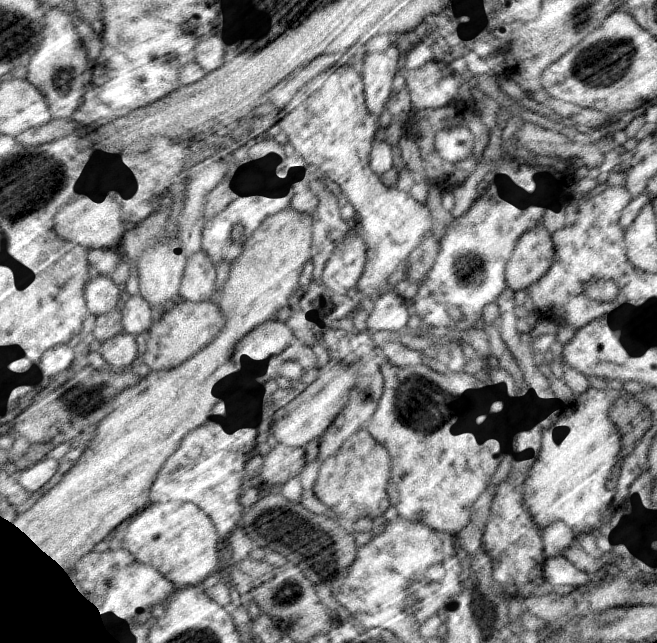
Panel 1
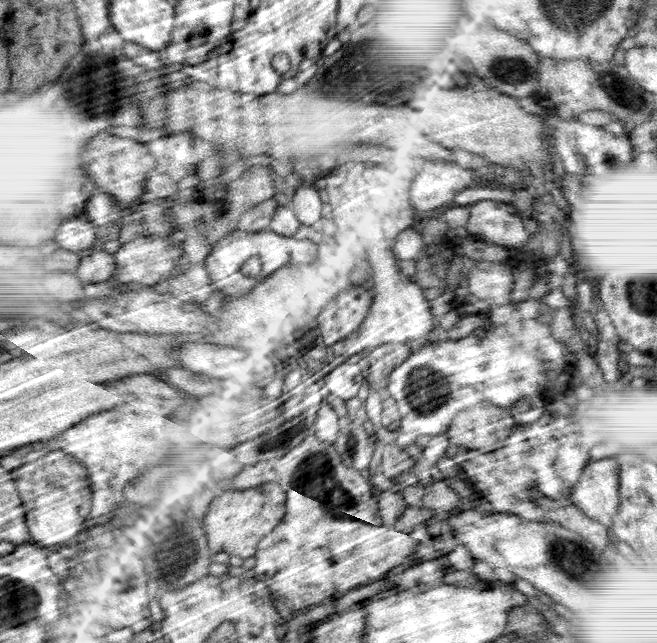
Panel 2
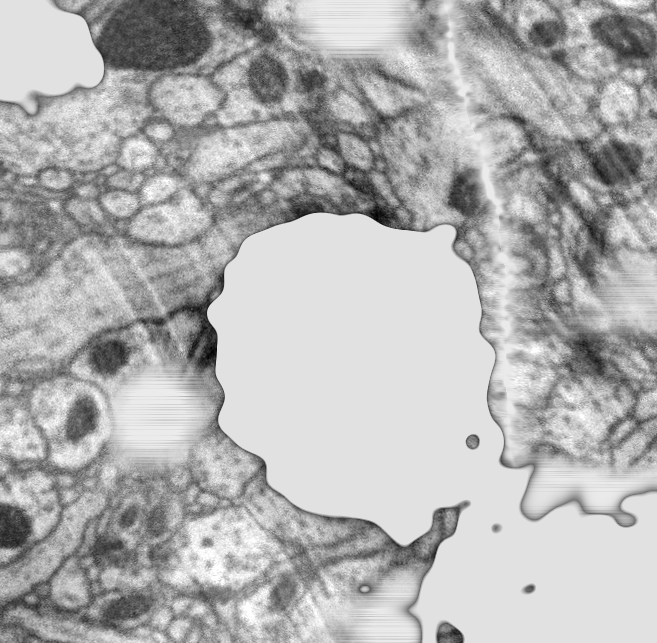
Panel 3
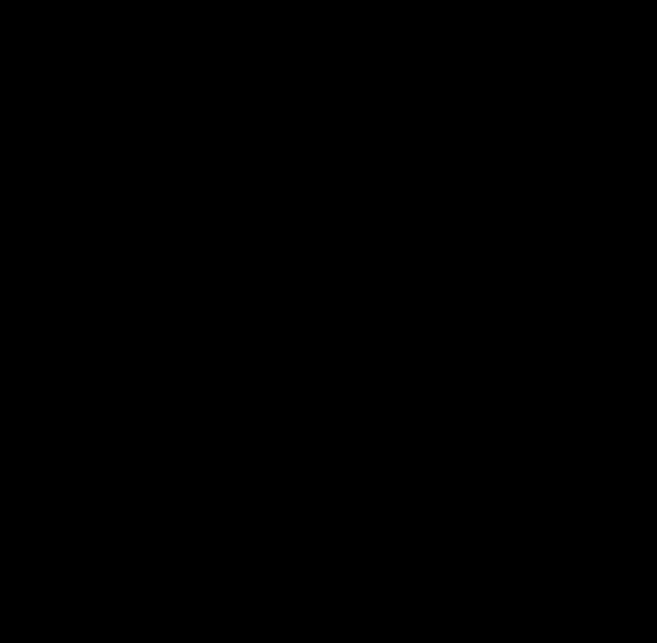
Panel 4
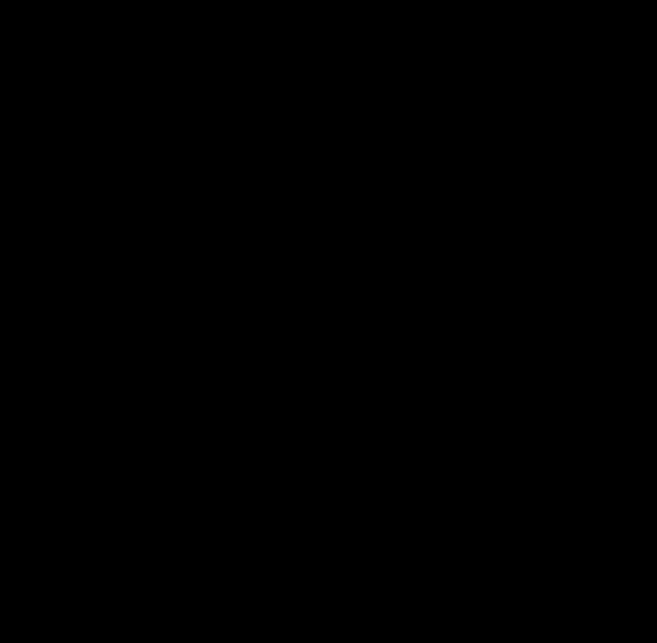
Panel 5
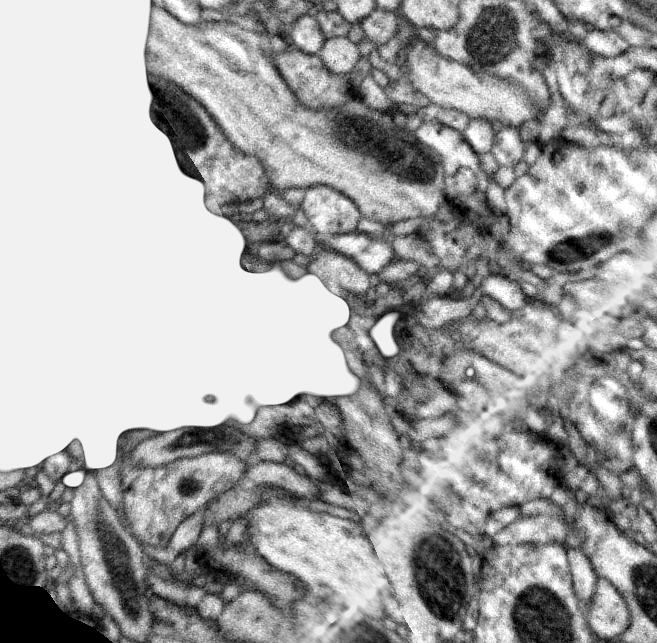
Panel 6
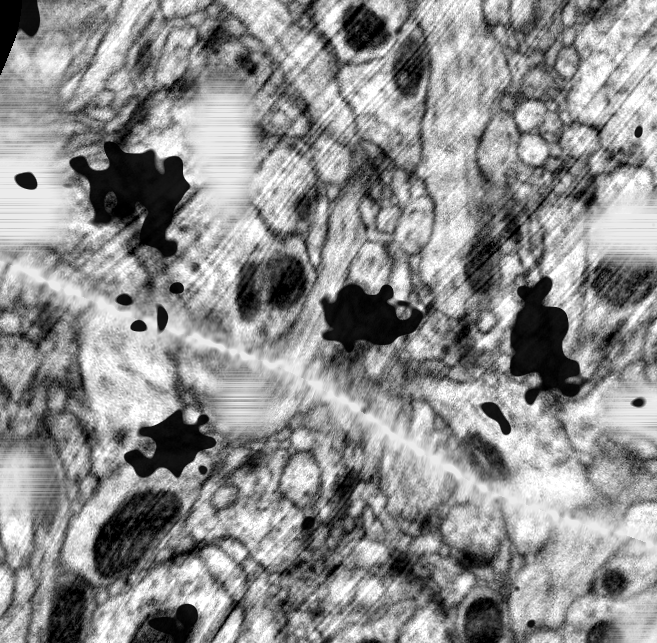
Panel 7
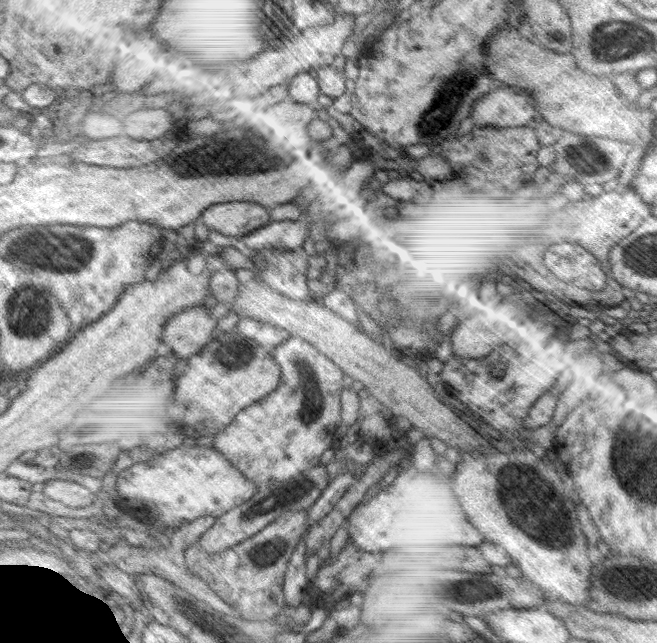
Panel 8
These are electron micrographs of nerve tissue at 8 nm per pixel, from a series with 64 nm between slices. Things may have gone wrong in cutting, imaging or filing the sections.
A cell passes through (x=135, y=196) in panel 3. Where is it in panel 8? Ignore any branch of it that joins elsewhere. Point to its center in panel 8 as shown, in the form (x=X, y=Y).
(x=102, y=126)

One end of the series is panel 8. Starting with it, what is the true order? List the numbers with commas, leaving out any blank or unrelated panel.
8, 6, 7, 3, 1, 2

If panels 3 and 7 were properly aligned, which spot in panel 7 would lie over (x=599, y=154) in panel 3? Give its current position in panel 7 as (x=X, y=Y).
(x=494, y=613)

